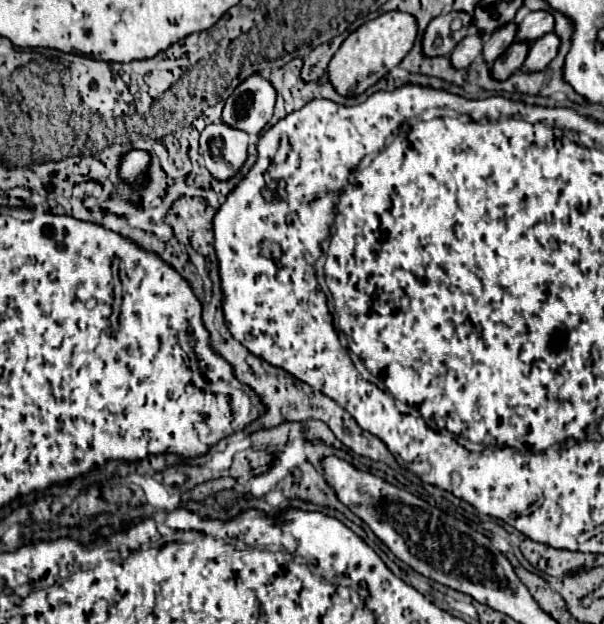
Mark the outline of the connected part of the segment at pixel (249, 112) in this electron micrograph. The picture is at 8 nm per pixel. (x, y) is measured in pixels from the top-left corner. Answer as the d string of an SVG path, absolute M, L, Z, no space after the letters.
M253 73L229 95L221 119L235 129L259 133L273 115L275 97L277 91L271 81L261 73Z

